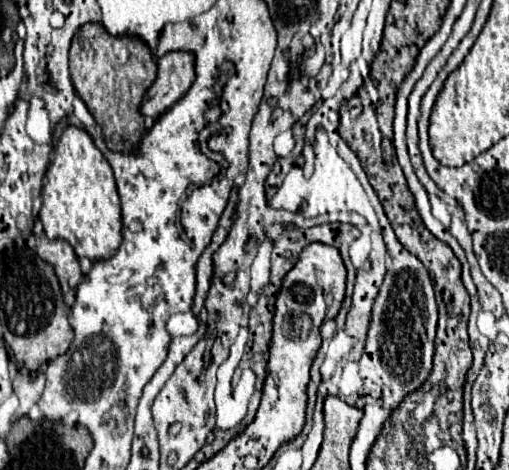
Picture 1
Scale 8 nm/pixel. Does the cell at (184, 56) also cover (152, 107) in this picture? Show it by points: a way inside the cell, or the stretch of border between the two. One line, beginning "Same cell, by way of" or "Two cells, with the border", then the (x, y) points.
Same cell, by way of (165, 78)

